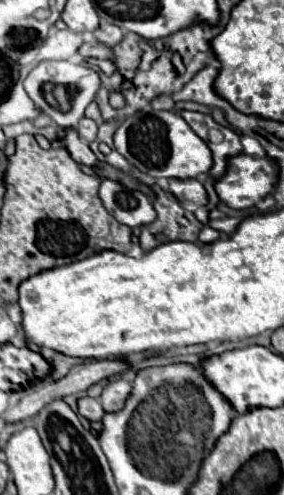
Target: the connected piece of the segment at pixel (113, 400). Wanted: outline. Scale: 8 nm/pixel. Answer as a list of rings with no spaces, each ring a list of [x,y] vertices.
[[[122,379],[110,381],[110,383],[106,385],[106,389],[104,389],[104,393],[102,393],[102,399],[100,399],[104,411],[106,411],[106,413],[116,413],[116,411],[120,411],[120,409],[124,407],[126,399],[130,397],[130,391],[132,391],[130,383],[126,383],[126,381],[122,381]]]

